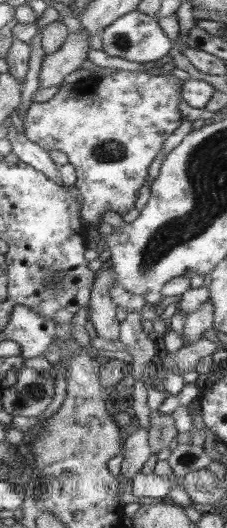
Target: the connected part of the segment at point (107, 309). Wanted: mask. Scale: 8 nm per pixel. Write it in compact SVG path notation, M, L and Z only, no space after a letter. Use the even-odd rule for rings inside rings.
M113 266L107 270L99 270L87 306L89 320L93 322L99 342L100 338L107 341L121 339L119 337L120 322L115 317L118 306L111 300L109 294L111 284L115 284L115 269L113 269Z

